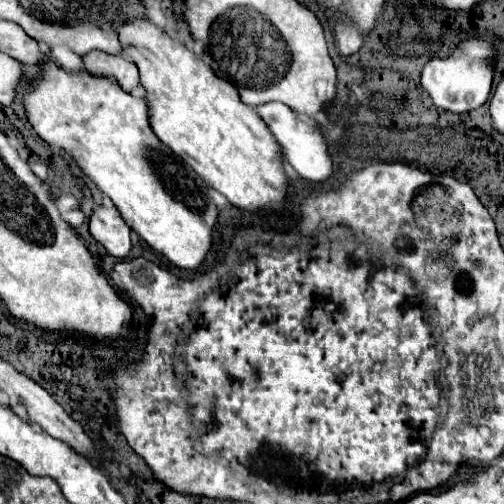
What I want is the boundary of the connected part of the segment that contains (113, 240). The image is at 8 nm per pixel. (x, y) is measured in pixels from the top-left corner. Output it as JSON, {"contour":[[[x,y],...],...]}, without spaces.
{"contour":[[[96,207],[90,217],[90,233],[114,257],[128,257],[132,251],[130,227],[114,207]]]}

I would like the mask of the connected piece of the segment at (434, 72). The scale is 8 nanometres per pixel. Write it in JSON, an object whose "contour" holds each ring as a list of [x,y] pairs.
{"contour":[[[468,39],[458,45],[458,49],[446,57],[432,57],[422,71],[422,87],[434,101],[434,105],[440,111],[452,111],[452,113],[468,113],[472,109],[478,109],[486,103],[490,89],[492,89],[492,61],[494,51],[492,45],[488,45],[482,39]]]}

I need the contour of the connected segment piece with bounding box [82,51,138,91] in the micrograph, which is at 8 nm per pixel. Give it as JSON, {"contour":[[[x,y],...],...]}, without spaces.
{"contour":[[[104,51],[86,53],[84,65],[92,75],[114,77],[124,91],[132,91],[138,85],[138,69],[132,61],[126,61],[122,55],[110,55]]]}

